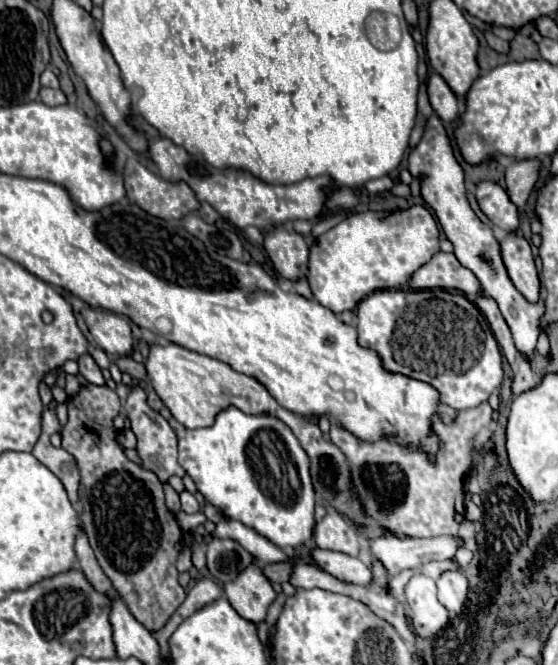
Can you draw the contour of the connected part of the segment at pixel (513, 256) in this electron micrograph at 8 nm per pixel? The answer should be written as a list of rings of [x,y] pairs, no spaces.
[[[506,234],[500,238],[500,246],[502,246],[502,258],[506,264],[508,276],[518,288],[518,292],[528,302],[538,302],[542,284],[534,264],[530,244],[520,234]]]

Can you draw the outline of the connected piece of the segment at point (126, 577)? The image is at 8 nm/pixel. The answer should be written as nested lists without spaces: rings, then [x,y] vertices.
[[[86,384],[80,386],[80,392],[68,398],[68,424],[62,428],[62,448],[68,450],[80,470],[80,500],[76,504],[76,512],[80,514],[80,524],[88,534],[90,546],[96,554],[96,560],[104,574],[110,578],[116,592],[126,602],[132,616],[150,632],[164,628],[168,618],[178,610],[184,602],[186,592],[178,584],[176,558],[182,550],[182,530],[174,518],[174,514],[164,504],[162,482],[150,470],[128,460],[124,448],[116,440],[114,418],[120,414],[120,400],[114,390],[106,384]]]

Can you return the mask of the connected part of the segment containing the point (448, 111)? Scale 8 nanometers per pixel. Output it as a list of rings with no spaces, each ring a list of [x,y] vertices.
[[[436,72],[428,76],[428,98],[434,108],[434,112],[444,120],[444,122],[454,122],[460,114],[458,108],[458,98],[450,90],[450,86],[444,82],[444,78]]]

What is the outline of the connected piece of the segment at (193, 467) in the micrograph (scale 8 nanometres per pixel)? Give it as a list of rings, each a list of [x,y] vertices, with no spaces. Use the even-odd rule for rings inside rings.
[[[228,406],[216,414],[212,426],[186,430],[178,440],[178,462],[212,506],[256,530],[278,548],[290,550],[312,538],[314,486],[310,462],[282,420],[268,414],[244,414]]]

